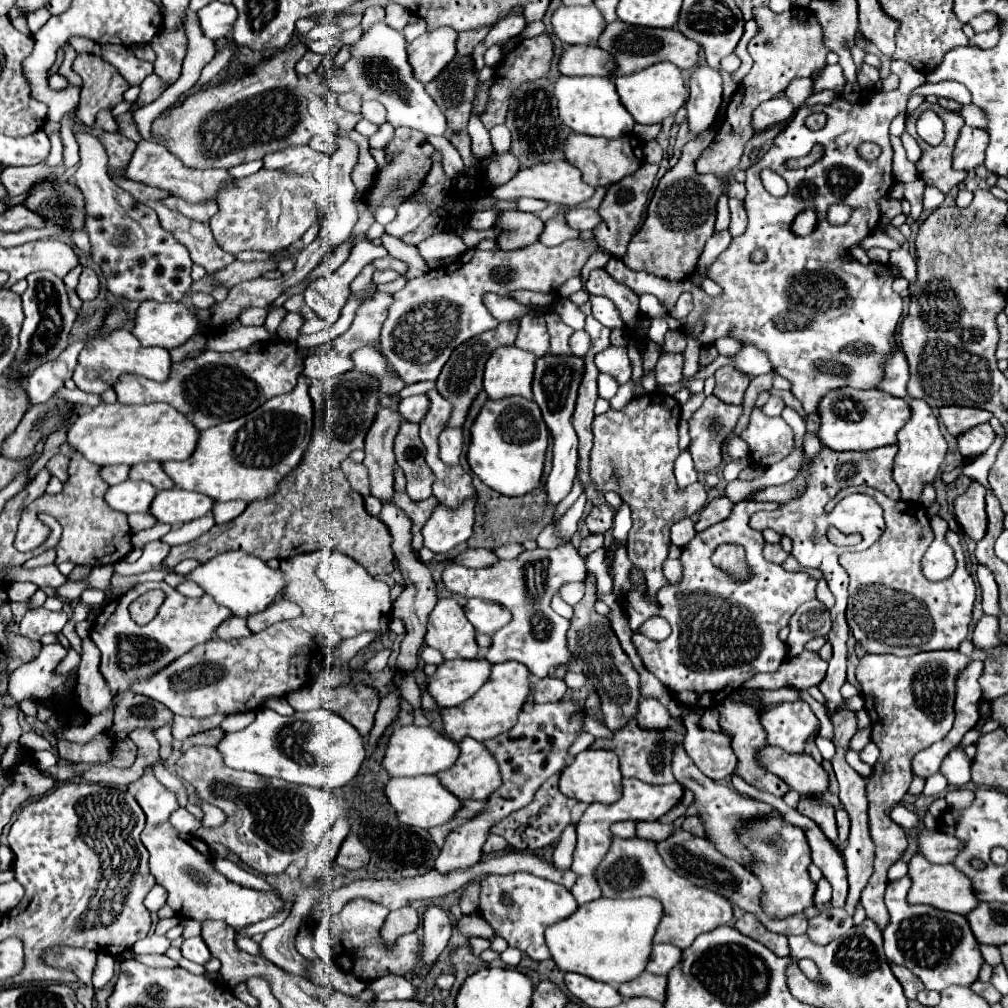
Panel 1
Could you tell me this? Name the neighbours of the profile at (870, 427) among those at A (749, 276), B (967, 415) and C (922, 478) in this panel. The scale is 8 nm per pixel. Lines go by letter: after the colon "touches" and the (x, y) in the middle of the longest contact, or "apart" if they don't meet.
A: touches (842, 387)
B: apart
C: touches (906, 422)

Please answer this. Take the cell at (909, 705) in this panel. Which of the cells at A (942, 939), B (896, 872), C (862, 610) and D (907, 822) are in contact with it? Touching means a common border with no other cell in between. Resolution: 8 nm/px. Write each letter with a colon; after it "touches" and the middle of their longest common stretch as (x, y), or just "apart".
A: touches (886, 907)
B: touches (888, 869)
C: touches (912, 654)
D: touches (896, 822)

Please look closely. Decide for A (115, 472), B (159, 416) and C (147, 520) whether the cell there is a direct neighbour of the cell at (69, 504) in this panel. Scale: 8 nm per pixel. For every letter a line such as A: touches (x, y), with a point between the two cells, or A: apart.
A: touches (102, 477)
B: touches (87, 459)
C: touches (128, 524)

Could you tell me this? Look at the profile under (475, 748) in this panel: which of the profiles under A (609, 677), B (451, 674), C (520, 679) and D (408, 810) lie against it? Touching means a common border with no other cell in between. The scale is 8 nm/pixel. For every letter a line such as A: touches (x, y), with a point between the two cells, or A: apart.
A: apart
B: apart
C: touches (473, 738)
D: touches (448, 789)

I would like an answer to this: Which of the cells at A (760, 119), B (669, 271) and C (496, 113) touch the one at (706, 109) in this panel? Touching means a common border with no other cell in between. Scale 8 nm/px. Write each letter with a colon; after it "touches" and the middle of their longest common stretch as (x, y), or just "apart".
A: apart
B: touches (704, 130)
C: apart

